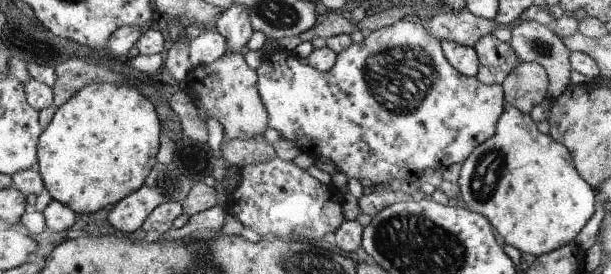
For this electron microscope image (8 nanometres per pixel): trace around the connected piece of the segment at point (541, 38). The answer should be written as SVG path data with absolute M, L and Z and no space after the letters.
M522 21L520 25L512 28L509 41L521 62L537 62L548 72L549 88L548 96L552 101L565 92L570 83L571 63L570 50L555 32L553 28L546 27L537 21Z

